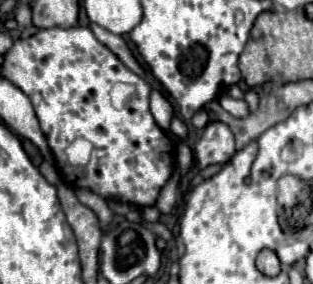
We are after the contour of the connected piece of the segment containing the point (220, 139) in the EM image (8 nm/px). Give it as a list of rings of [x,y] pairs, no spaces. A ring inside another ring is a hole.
[[[209,123],[193,149],[195,165],[199,171],[215,163],[227,163],[233,153],[235,153],[233,133],[225,123]]]

